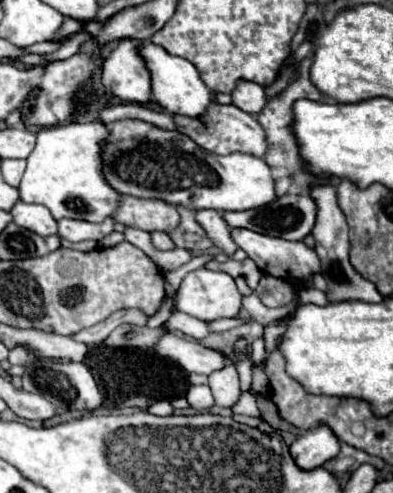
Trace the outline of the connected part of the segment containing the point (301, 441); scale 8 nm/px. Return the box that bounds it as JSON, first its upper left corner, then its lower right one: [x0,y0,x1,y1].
[290,424,340,470]

